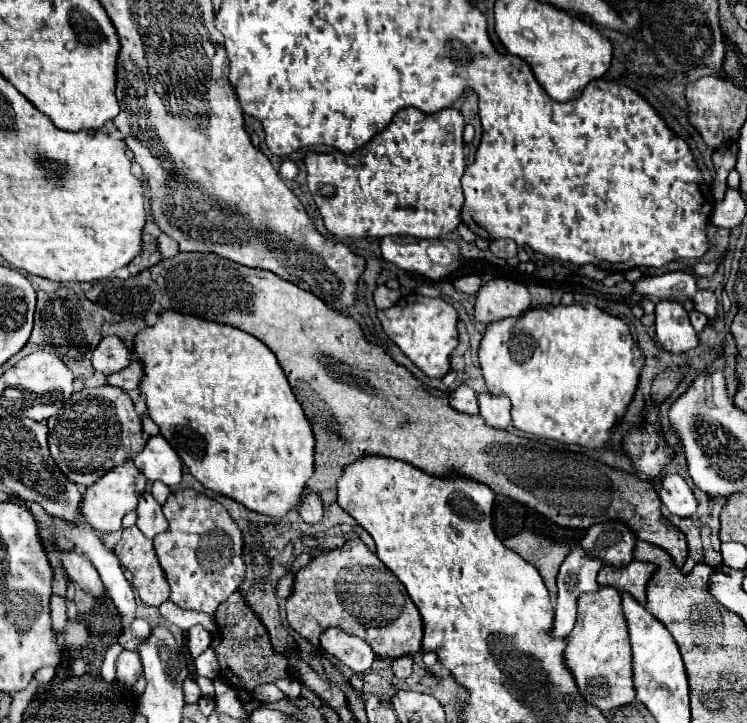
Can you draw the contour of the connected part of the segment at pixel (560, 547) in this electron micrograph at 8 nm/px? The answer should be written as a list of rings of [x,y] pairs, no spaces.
[[[521,531],[509,539],[505,539],[505,545],[519,553],[523,559],[527,559],[531,565],[537,567],[537,571],[541,573],[547,589],[551,595],[557,593],[555,587],[555,577],[559,571],[559,565],[563,563],[563,559],[567,557],[569,545],[563,543],[555,543],[549,537],[541,537],[529,531]]]

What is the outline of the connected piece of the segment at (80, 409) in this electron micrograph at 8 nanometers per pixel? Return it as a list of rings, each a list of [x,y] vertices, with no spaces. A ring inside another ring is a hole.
[[[111,385],[93,389],[85,387],[73,393],[59,413],[47,421],[47,427],[49,451],[55,463],[79,487],[89,487],[105,475],[109,467],[117,467],[119,463],[125,463],[125,459],[133,459],[145,447],[141,419],[131,397],[123,389]]]

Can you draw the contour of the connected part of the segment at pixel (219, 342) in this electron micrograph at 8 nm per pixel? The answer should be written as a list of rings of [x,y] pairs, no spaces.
[[[165,311],[153,327],[137,333],[133,349],[145,365],[141,393],[145,393],[151,419],[205,489],[269,517],[283,517],[301,505],[305,485],[315,473],[315,435],[281,365],[265,343],[229,325]]]

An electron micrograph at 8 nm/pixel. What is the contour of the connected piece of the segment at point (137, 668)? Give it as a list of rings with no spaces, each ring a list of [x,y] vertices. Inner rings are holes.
[[[121,651],[117,657],[117,681],[131,687],[143,673],[143,667],[139,663],[137,651]]]

